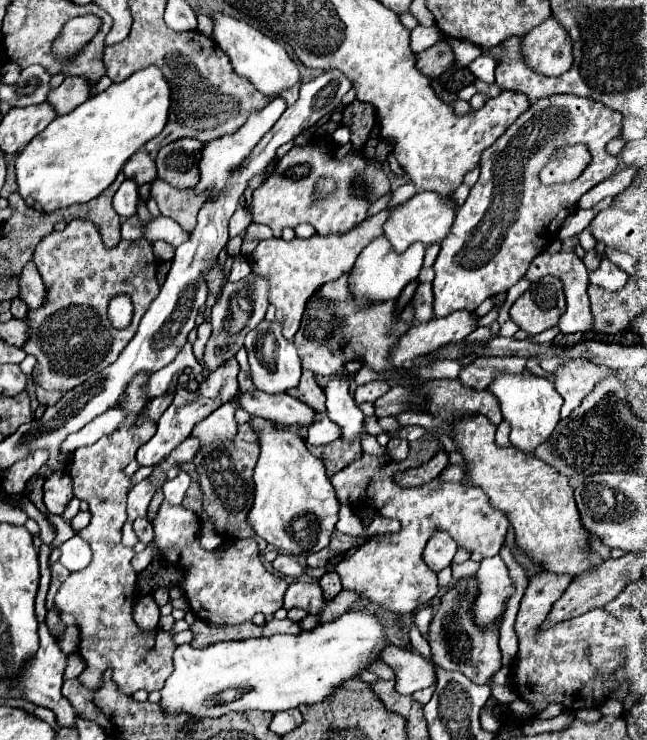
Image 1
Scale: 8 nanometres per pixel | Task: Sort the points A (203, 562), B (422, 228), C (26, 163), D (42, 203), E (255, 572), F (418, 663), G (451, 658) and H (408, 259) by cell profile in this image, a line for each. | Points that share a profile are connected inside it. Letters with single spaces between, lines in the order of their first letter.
A E
B
C D
F
G
H

